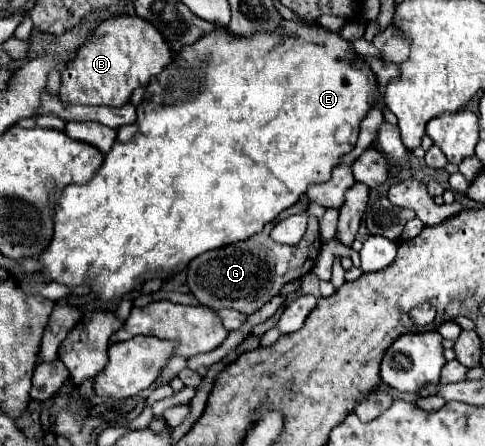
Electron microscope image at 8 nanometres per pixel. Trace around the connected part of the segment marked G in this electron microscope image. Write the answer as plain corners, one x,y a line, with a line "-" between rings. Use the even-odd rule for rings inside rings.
315,217
309,219
307,233
297,245
275,243
269,237
269,231
273,229
273,225
275,223
267,223
263,233
235,245
207,251
189,263
187,283
191,293
201,301
201,305
209,309
231,307
251,315
253,311
261,309
271,297
275,297
285,283
295,281
313,269
319,247
321,247
317,219

